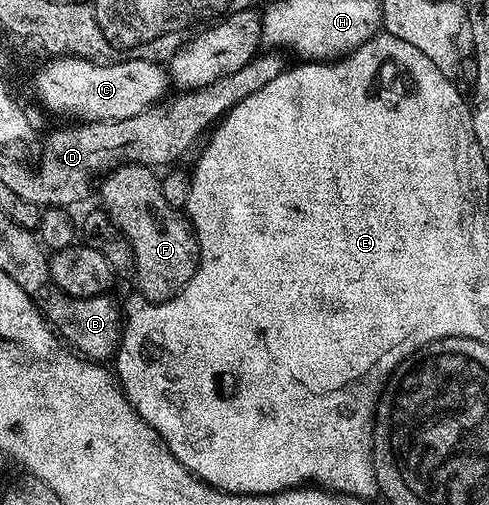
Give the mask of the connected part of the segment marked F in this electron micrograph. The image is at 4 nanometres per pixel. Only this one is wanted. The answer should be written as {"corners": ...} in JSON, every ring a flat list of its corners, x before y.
{"corners":[[122,164,112,174,112,180,99,181,100,204,132,243,136,263,134,281,140,287,137,288,139,295,149,302,168,300,184,287,196,268,196,233,181,209,166,202,161,177,156,177,153,169,145,168,143,164]]}

